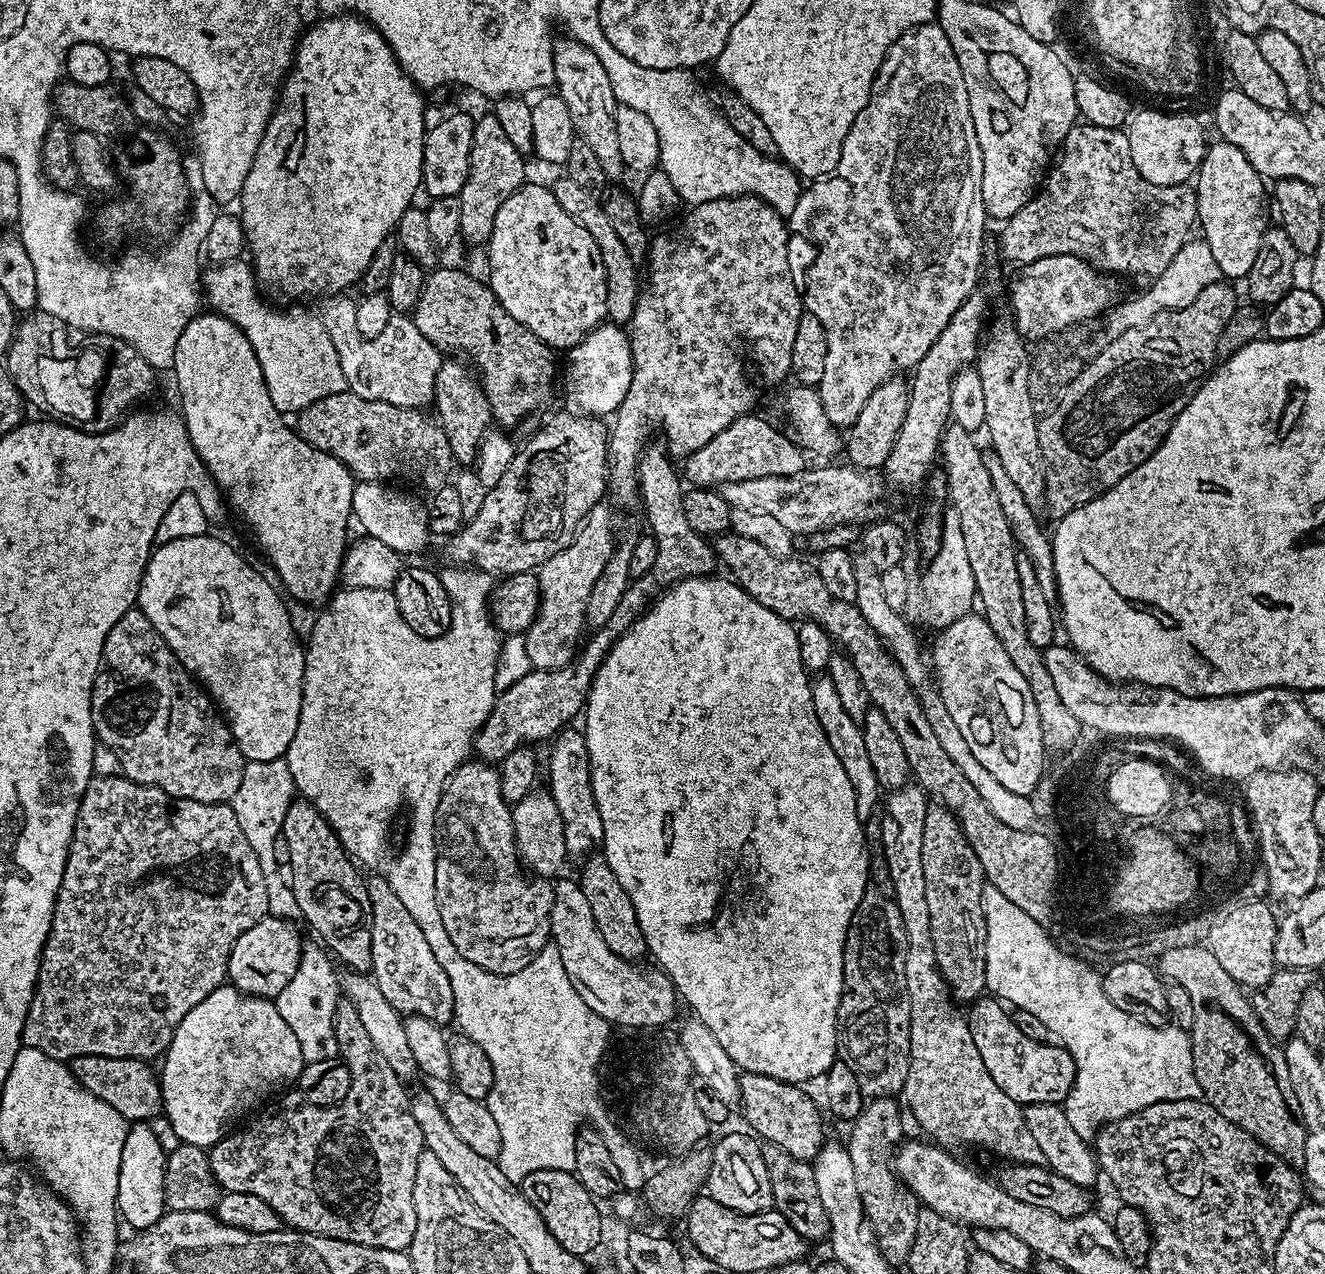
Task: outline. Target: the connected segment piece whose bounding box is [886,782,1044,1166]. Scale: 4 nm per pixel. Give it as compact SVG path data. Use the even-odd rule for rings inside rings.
M915 782L891 789L887 796L886 816L891 827L892 824L896 827L896 849L888 852L888 869L890 882L894 882L892 896L898 906L898 914L902 914L906 930L906 990L910 1002L910 1066L902 1093L903 1103L906 1108L908 1103L917 1126L928 1132L927 1139L945 1150L964 1148L969 1144L972 1148L985 1148L1001 1156L1004 1162L1043 1165L1042 1150L1038 1150L1038 1142L1034 1142L1030 1130L1026 1130L1024 1125L1023 1107L1016 1104L1014 1098L1009 1098L998 1087L998 1082L994 1082L994 1078L990 1078L990 1070L986 1070L978 1055L978 1046L974 1046L974 1038L970 1038L965 1013L956 1009L959 1008L957 1001L952 999L948 984L936 965L934 940L930 938L930 909L926 907L926 878L922 875L922 830L930 807L929 797Z

